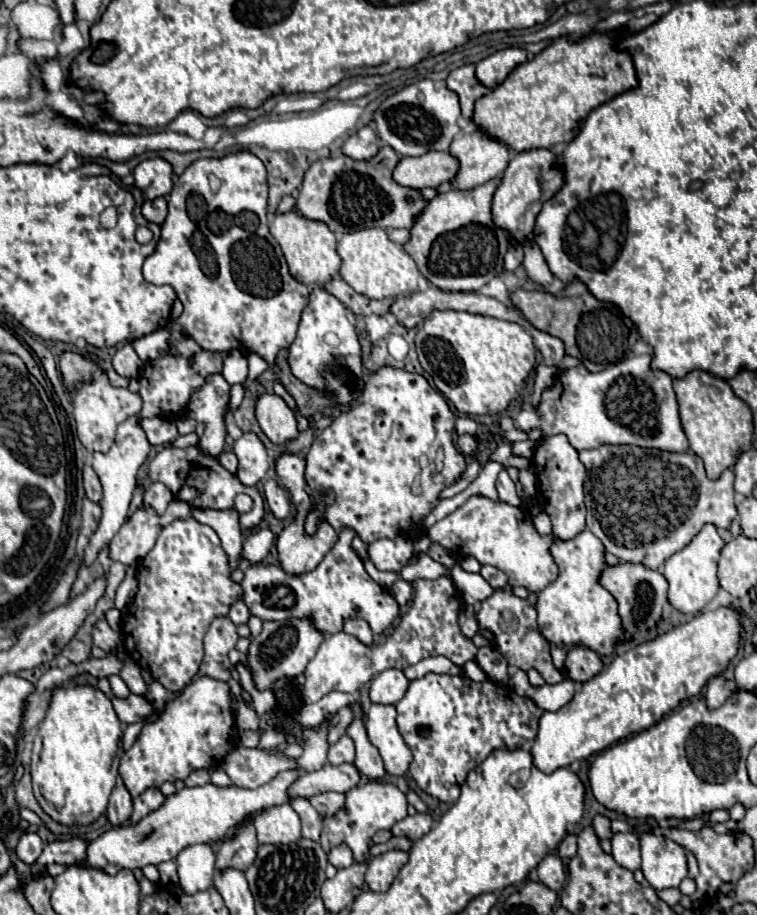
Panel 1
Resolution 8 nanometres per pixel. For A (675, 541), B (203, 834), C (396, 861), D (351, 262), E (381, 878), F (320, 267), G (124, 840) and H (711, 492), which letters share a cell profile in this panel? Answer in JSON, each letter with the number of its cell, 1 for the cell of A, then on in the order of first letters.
{"A":1,"B":2,"C":3,"D":4,"E":3,"F":5,"G":2,"H":1}

